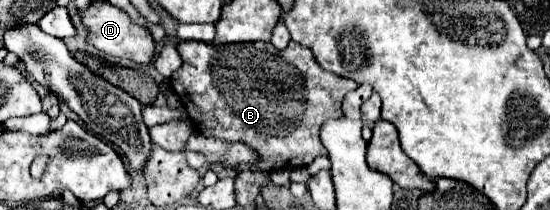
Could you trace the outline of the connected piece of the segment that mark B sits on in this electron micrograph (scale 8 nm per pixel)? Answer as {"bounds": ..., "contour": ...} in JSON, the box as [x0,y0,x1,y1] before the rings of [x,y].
{"bounds":[171,41,357,171],"contour":[[[181,41],[177,45],[183,65],[173,71],[171,85],[181,97],[183,107],[193,121],[195,129],[209,137],[227,143],[245,143],[257,155],[257,165],[239,165],[239,171],[275,171],[275,169],[297,169],[309,165],[315,157],[327,155],[327,149],[319,141],[319,127],[327,119],[339,119],[343,97],[357,87],[351,79],[329,73],[315,63],[313,53],[307,47],[291,41],[283,51],[277,51],[271,43],[233,43],[233,45],[209,45],[203,41]]]}

